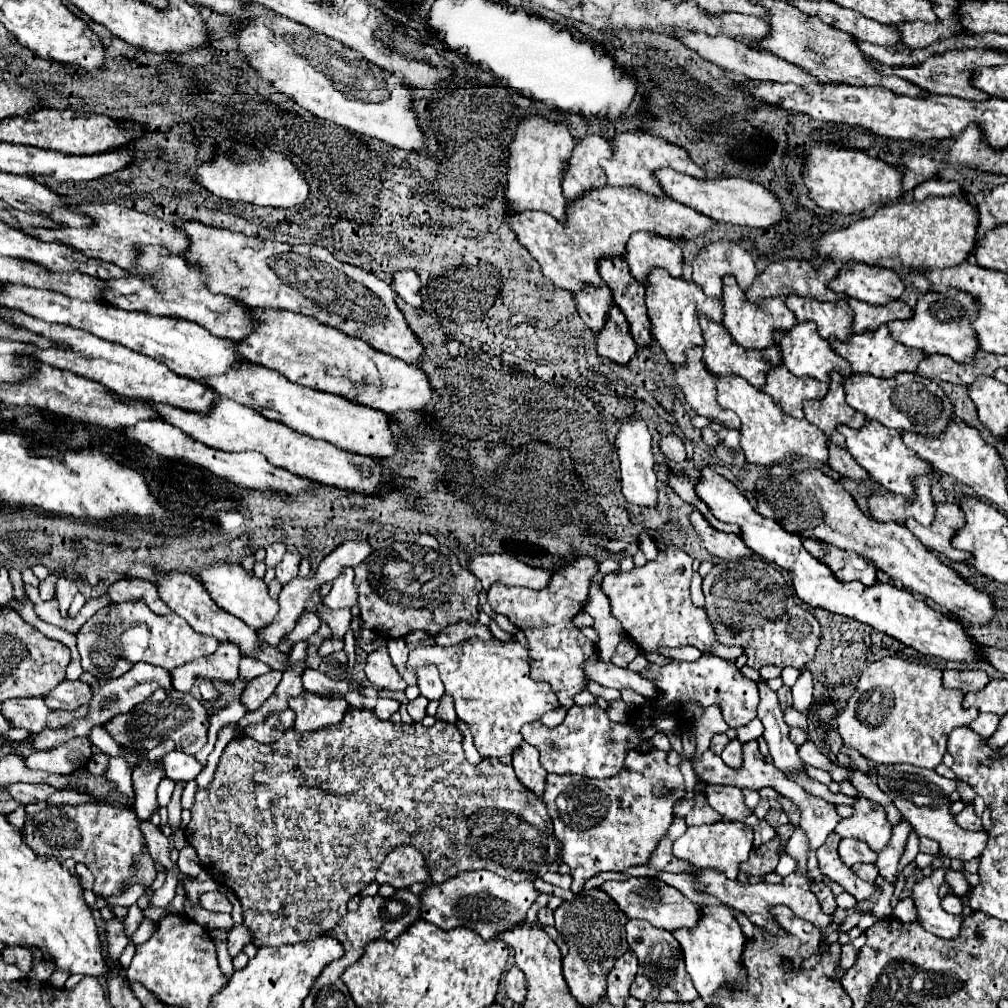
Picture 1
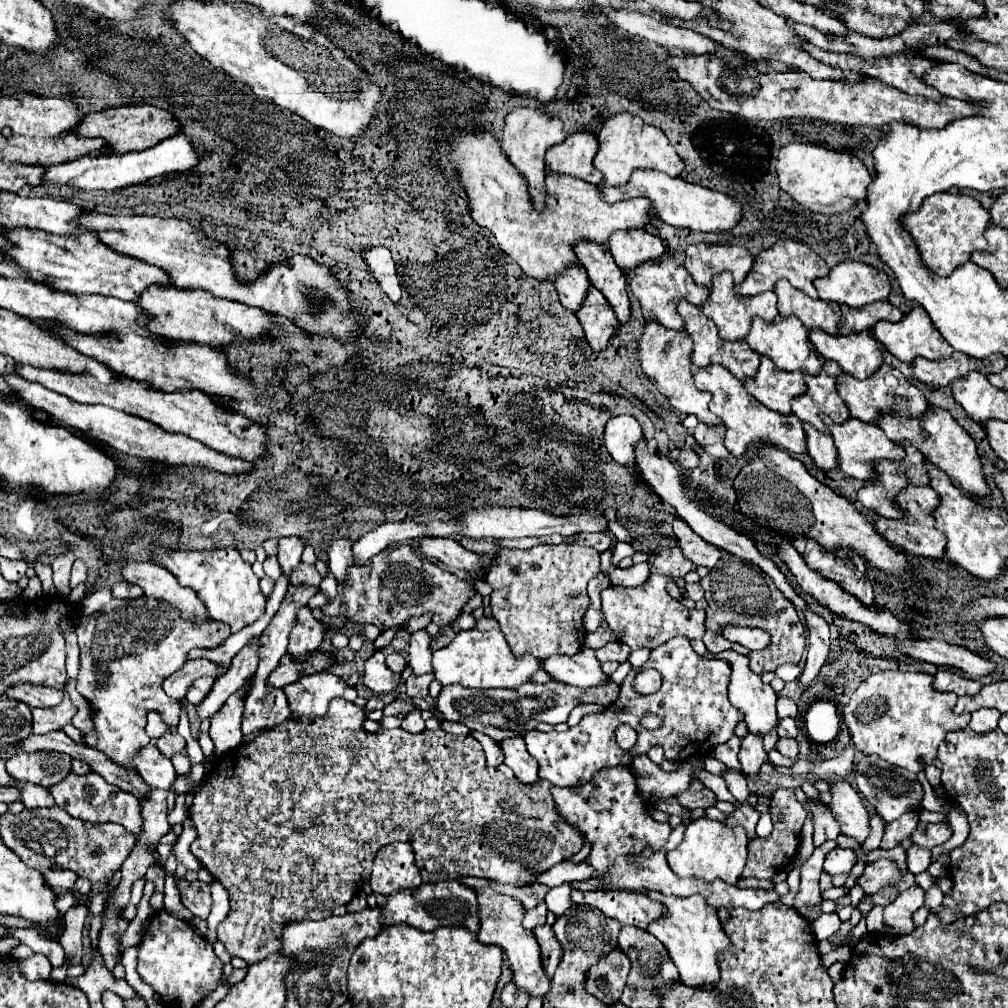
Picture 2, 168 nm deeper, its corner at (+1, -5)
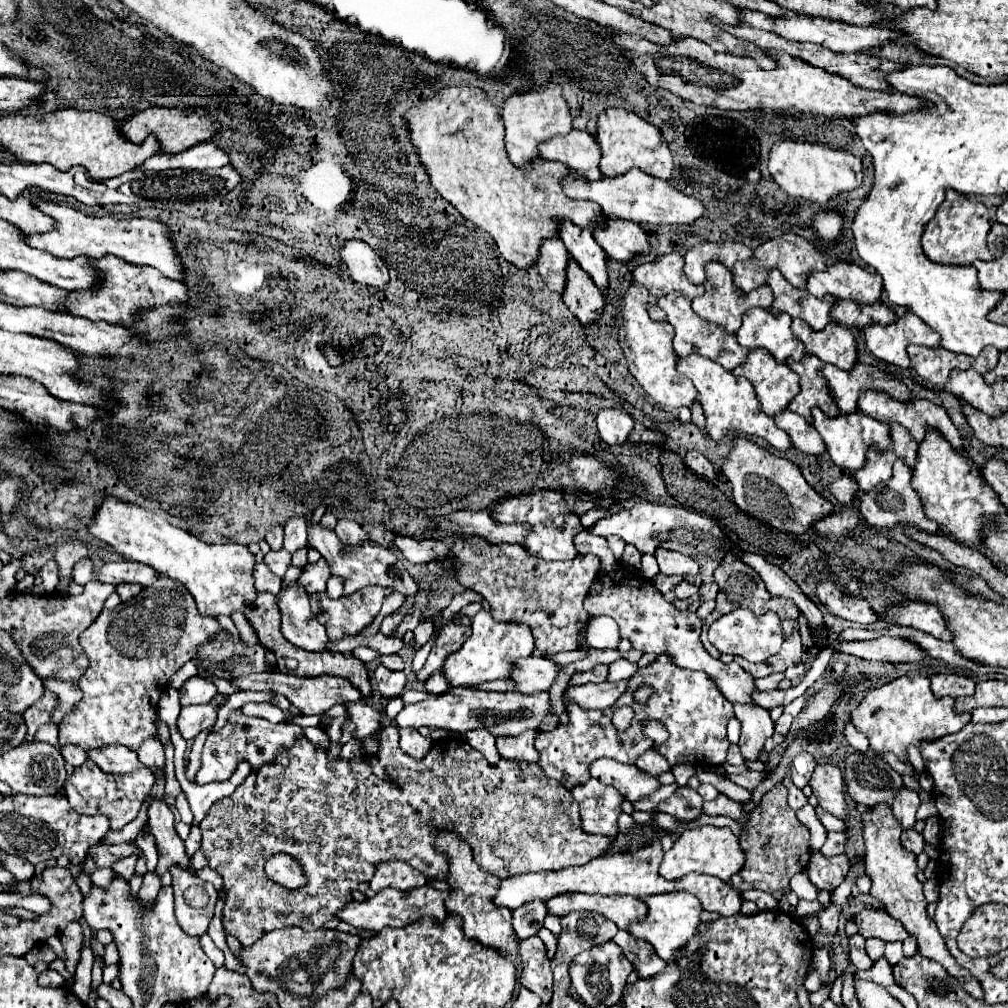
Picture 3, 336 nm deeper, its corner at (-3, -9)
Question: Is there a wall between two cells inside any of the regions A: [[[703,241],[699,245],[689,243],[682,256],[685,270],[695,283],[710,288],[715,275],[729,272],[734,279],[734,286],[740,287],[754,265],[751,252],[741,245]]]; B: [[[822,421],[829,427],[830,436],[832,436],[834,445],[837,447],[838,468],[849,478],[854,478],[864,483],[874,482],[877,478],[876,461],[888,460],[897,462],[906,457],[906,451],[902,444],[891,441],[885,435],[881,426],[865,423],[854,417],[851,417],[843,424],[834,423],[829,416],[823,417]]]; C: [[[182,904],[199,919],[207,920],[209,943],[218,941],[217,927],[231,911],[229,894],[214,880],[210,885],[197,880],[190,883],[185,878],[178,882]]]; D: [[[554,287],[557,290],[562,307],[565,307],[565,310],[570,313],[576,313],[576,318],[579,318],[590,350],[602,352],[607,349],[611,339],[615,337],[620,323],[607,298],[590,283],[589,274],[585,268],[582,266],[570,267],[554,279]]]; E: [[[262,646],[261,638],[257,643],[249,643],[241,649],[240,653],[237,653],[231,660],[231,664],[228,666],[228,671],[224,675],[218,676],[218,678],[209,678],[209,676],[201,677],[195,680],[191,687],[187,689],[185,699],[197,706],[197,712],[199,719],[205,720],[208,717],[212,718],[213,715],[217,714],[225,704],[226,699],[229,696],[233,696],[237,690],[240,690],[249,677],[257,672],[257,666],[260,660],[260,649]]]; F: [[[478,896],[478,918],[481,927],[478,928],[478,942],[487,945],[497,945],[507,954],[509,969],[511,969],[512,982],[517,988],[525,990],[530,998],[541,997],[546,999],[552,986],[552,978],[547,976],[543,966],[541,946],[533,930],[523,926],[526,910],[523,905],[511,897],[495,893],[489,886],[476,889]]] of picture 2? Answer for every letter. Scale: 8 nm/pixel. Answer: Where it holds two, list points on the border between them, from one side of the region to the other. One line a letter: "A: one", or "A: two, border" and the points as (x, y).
A: one
B: one
C: two, border (210, 885), (209, 891), (212, 902), (210, 913), (206, 917), (207, 919)
D: two, border (591, 285), (584, 299), (576, 313)
E: two, border (215, 678), (210, 690), (197, 706)
F: one

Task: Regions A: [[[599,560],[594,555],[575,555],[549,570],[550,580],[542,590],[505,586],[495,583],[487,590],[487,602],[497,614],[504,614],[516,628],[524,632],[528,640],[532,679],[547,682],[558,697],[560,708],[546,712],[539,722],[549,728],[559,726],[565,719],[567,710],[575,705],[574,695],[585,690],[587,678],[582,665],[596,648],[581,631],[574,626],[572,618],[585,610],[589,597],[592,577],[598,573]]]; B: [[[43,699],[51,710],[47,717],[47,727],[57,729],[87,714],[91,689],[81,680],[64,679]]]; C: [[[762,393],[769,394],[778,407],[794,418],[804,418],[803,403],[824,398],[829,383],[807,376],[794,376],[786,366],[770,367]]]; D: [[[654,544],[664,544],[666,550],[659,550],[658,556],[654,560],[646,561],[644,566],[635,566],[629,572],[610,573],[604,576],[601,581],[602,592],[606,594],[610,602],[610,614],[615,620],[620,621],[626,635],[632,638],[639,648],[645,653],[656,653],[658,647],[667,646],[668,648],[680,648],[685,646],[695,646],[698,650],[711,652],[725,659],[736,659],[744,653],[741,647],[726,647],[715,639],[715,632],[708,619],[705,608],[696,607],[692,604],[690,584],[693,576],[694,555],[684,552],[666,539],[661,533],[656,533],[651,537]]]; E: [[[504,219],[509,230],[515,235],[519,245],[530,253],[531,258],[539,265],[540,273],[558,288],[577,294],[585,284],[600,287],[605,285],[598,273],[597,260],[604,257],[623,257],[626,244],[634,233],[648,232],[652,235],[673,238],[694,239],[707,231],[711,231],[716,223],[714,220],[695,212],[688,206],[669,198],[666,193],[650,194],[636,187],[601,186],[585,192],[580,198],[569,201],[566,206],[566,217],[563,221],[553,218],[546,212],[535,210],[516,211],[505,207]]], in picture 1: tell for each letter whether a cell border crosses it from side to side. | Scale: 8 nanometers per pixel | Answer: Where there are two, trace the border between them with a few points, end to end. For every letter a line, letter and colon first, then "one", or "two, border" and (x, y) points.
A: one
B: two, border (86, 705), (70, 710), (56, 709), (51, 711)
C: one
D: one
E: one

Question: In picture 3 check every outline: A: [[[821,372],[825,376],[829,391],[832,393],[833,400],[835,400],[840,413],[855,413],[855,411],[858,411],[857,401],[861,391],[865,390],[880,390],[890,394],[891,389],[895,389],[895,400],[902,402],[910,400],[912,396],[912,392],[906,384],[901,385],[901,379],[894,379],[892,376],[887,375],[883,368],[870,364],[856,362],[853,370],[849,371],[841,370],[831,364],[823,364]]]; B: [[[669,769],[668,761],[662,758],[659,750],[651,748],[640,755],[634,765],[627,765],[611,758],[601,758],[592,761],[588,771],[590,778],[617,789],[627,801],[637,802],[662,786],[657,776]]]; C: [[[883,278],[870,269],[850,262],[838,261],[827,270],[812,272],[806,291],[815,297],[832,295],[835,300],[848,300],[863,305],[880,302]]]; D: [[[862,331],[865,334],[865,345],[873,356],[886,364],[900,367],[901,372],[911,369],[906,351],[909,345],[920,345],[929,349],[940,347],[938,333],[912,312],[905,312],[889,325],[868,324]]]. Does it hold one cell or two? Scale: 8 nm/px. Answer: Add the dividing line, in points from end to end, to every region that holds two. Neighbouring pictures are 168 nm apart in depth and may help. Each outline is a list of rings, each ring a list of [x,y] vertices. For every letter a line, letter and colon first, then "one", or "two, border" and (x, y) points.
A: one
B: two, border (634, 765), (645, 772), (656, 777)
C: one
D: one

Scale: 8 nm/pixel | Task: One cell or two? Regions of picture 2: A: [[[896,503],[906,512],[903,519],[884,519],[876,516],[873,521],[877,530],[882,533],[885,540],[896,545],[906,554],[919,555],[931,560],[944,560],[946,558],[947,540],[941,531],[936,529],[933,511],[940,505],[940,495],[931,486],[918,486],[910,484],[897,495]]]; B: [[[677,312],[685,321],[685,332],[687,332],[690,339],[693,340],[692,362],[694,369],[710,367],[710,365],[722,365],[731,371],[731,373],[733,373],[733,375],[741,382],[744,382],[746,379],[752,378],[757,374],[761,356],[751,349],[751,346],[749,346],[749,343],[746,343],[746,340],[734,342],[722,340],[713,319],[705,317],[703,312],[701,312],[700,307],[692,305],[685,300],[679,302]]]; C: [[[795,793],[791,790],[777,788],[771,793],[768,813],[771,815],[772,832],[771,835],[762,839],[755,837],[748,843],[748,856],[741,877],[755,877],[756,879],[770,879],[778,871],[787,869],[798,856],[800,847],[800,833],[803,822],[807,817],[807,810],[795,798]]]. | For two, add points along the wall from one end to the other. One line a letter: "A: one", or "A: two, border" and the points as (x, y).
A: one
B: one
C: one

